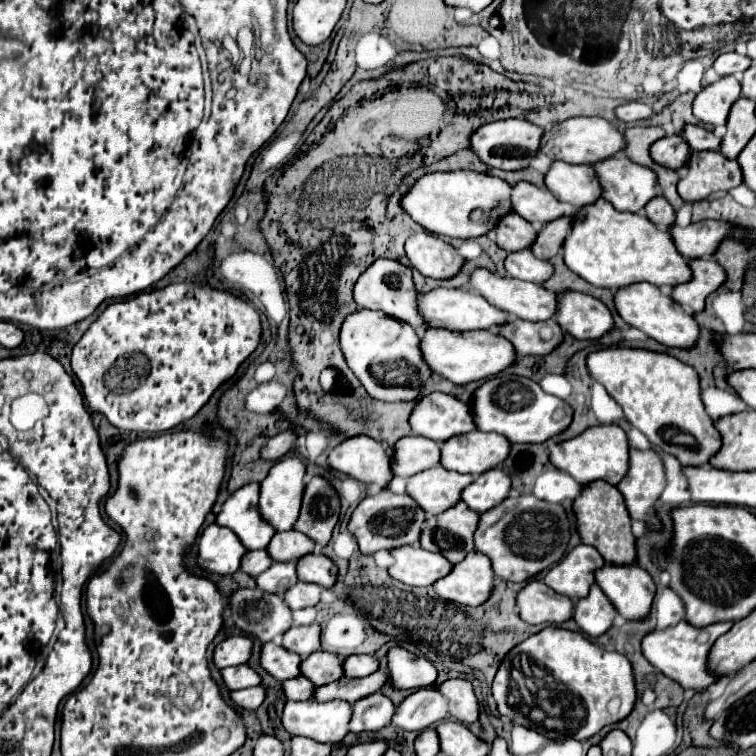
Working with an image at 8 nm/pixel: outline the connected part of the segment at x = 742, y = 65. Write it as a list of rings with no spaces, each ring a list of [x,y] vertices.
[[[727,52],[727,54],[721,54],[717,56],[717,60],[713,62],[713,68],[719,76],[729,76],[729,74],[743,74],[751,64],[751,58],[747,56],[741,56],[737,52]]]

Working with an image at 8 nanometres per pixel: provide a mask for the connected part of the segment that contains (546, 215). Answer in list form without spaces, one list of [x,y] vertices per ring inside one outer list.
[[[517,182],[513,186],[511,204],[513,212],[529,220],[535,228],[541,228],[541,224],[565,214],[561,202],[549,190],[541,190],[529,182]]]

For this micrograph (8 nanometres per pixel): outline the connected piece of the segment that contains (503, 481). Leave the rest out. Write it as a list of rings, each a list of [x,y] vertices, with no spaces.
[[[493,468],[473,478],[473,484],[461,492],[461,500],[473,508],[473,512],[485,512],[497,506],[509,492],[511,480],[501,468]]]

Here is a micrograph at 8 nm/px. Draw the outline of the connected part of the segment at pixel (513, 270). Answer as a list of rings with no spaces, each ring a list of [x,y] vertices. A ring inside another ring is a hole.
[[[527,248],[523,252],[507,254],[505,270],[511,278],[527,280],[527,282],[535,282],[535,284],[545,282],[553,274],[553,266],[545,260],[537,260],[533,256],[533,252]]]

